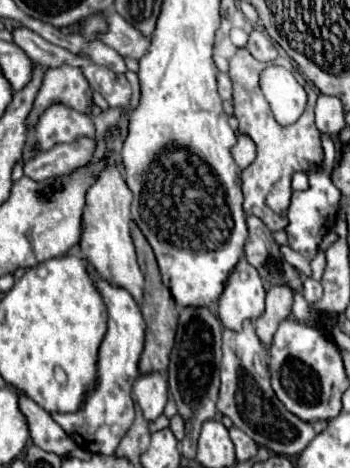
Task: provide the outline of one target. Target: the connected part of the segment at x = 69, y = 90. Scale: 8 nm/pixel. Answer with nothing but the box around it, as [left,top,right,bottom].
[28,66,92,128]

